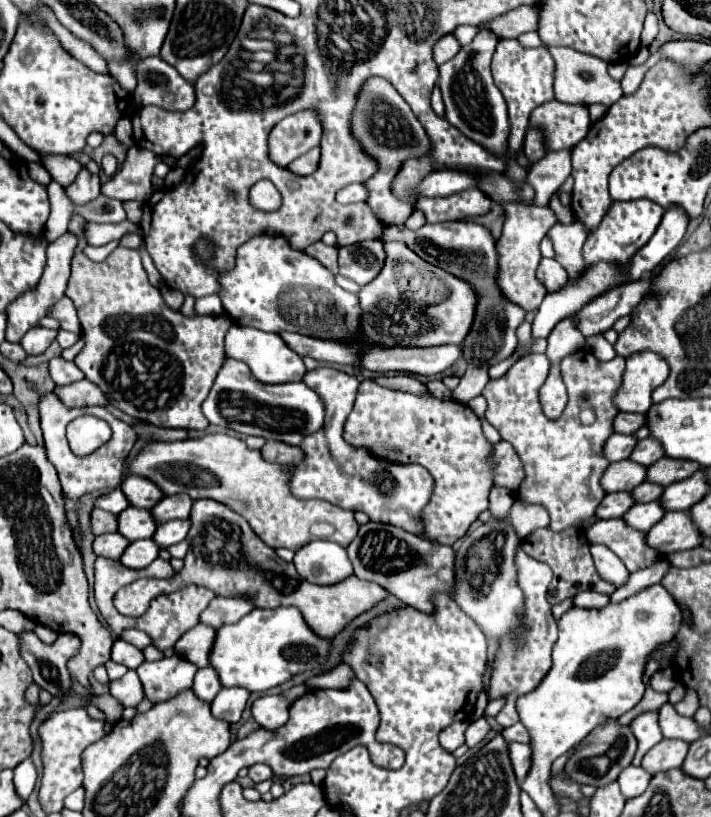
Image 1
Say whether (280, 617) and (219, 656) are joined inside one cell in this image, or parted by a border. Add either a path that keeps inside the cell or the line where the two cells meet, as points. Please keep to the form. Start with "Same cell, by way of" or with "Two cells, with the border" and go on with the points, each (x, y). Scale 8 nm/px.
Same cell, by way of (253, 651)

